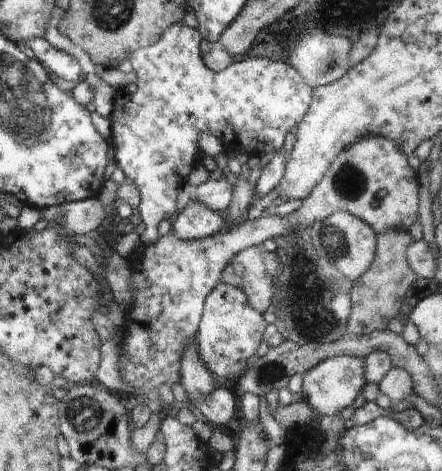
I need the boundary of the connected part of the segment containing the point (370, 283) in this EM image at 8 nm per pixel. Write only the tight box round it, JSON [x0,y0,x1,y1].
[347,229,418,335]

